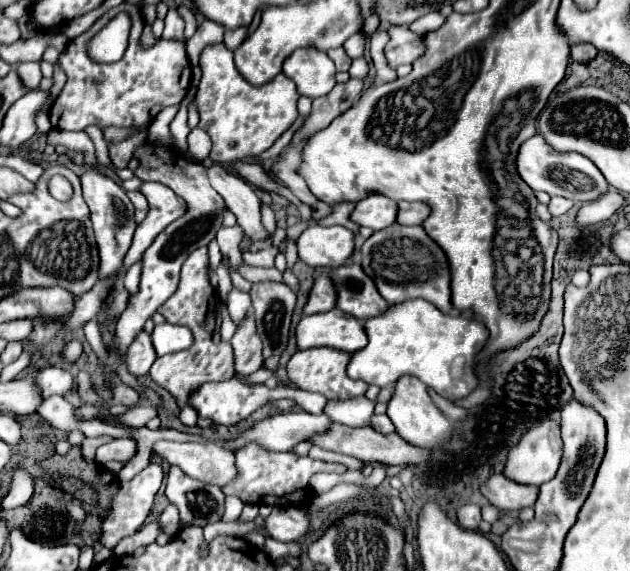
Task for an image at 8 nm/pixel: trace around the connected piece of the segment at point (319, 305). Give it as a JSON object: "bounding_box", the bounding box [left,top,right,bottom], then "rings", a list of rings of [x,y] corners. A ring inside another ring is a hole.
{"bounding_box":[303,275,335,315],"rings":[[[319,275],[313,281],[313,287],[311,287],[309,297],[307,297],[307,303],[303,307],[303,313],[305,315],[323,313],[323,311],[329,311],[333,307],[335,307],[335,289],[333,289],[333,283],[331,283],[329,275]]]}

